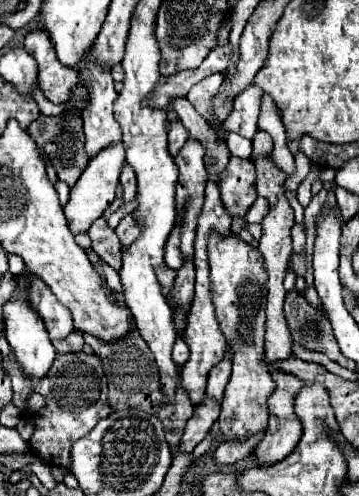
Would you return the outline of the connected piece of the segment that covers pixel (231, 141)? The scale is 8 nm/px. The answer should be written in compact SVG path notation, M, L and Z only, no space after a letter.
M230 131L226 137L226 143L228 143L228 149L232 151L232 155L250 159L250 153L252 153L252 141L250 139L244 139L242 135Z

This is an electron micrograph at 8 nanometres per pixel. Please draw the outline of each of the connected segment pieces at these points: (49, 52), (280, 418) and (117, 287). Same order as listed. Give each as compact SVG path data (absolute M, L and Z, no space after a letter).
M44 30L32 31L24 39L24 47L34 55L38 63L38 85L52 103L64 103L70 99L72 87L78 83L78 71L66 67L56 57L56 51Z
M274 369L270 371L272 373L272 379L276 383L276 389L274 393L268 397L268 413L270 413L270 419L268 419L268 429L266 429L266 439L260 441L254 449L254 457L256 457L256 463L258 465L274 465L282 459L286 459L294 447L298 445L300 437L302 437L302 425L300 421L296 419L294 415L294 407L292 407L292 399L296 395L296 391L302 387L302 381L290 373L284 373L280 369Z
M104 265L104 277L106 277L106 283L110 289L114 291L122 291L122 281L118 277L118 273L110 267L110 265Z

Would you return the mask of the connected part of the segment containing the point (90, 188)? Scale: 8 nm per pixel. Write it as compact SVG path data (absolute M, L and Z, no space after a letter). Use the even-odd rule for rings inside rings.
M114 141L112 145L104 147L98 155L94 155L88 163L88 167L84 169L84 173L80 175L76 187L72 187L70 191L70 201L64 207L64 215L68 219L68 225L72 229L72 233L86 233L90 229L90 225L104 213L104 209L114 201L114 193L120 181L120 171L126 163L126 147L122 141Z

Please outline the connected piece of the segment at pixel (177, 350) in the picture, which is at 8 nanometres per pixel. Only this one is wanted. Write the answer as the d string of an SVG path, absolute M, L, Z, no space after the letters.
M178 337L178 339L176 339L176 343L174 343L172 359L174 359L178 365L184 365L184 363L188 361L188 357L190 357L190 349L188 349L188 345L184 343L184 339L182 339L182 337Z

